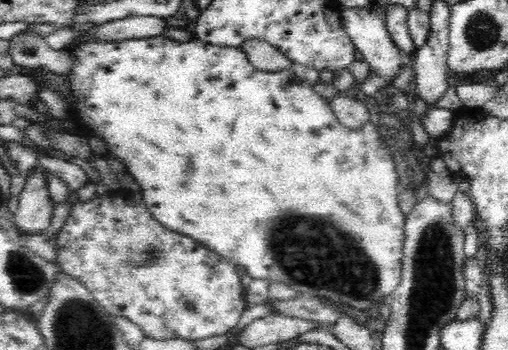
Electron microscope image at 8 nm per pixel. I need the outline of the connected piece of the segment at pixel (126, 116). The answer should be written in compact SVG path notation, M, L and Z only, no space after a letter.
M154 36L150 38L115 41L104 41L100 39L99 41L86 41L77 47L67 46L63 49L72 54L74 61L72 68L70 68L70 72L66 74L66 78L69 80L69 88L71 88L71 116L74 117L76 126L79 127L79 130L83 132L86 138L90 136L98 136L98 138L106 144L109 155L114 156L114 158L117 158L122 164L124 164L127 172L130 173L134 177L134 180L140 184L140 193L143 196L145 205L149 208L149 211L152 212L154 218L159 220L166 228L169 228L174 232L180 232L184 236L189 236L204 245L205 248L218 254L220 257L230 259L231 262L234 262L236 265L244 266L248 271L247 274L253 280L264 279L269 282L282 282L296 290L296 292L302 293L302 296L318 297L327 302L328 300L334 300L334 303L347 304L354 308L362 308L362 310L368 310L374 302L382 302L383 304L389 300L390 296L392 296L392 292L396 290L396 286L400 284L400 278L402 278L402 266L400 266L402 260L400 260L400 258L403 257L402 248L404 248L406 216L403 215L398 204L400 188L398 174L396 173L396 163L388 147L389 140L382 134L378 134L378 126L373 125L372 123L366 123L360 128L360 130L350 130L349 128L346 128L346 126L337 119L328 99L316 94L312 88L312 84L298 78L292 73L291 69L285 69L282 71L264 71L256 69L253 64L250 63L248 55L246 55L242 49L236 47L216 46L214 44L202 42L195 37L189 41L181 42L168 36Z

